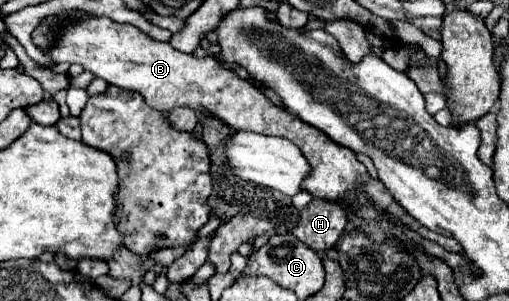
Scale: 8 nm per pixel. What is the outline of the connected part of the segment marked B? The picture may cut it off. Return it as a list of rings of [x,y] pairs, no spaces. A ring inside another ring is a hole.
[[[91,17],[69,27],[61,29],[57,45],[47,55],[57,63],[77,63],[83,69],[91,71],[93,75],[101,77],[115,87],[129,89],[139,93],[145,103],[157,111],[171,111],[175,107],[189,107],[203,115],[213,115],[227,123],[231,129],[249,129],[261,135],[275,135],[293,141],[307,163],[311,165],[309,175],[301,183],[301,189],[311,193],[313,199],[327,199],[331,203],[345,203],[349,209],[349,221],[355,231],[369,237],[371,243],[387,243],[391,237],[401,235],[391,223],[389,217],[397,217],[405,227],[413,229],[423,239],[429,239],[441,245],[445,251],[461,253],[461,245],[455,239],[437,235],[425,227],[421,227],[401,205],[387,195],[381,181],[371,179],[365,167],[357,161],[355,153],[347,147],[333,143],[323,131],[311,127],[309,123],[301,121],[297,115],[289,113],[283,107],[275,107],[251,81],[241,79],[235,71],[221,67],[215,57],[195,57],[173,49],[169,43],[161,43],[145,35],[133,25],[115,23],[107,17]],[[357,189],[365,193],[365,197],[377,209],[375,219],[363,219],[357,215]]]

